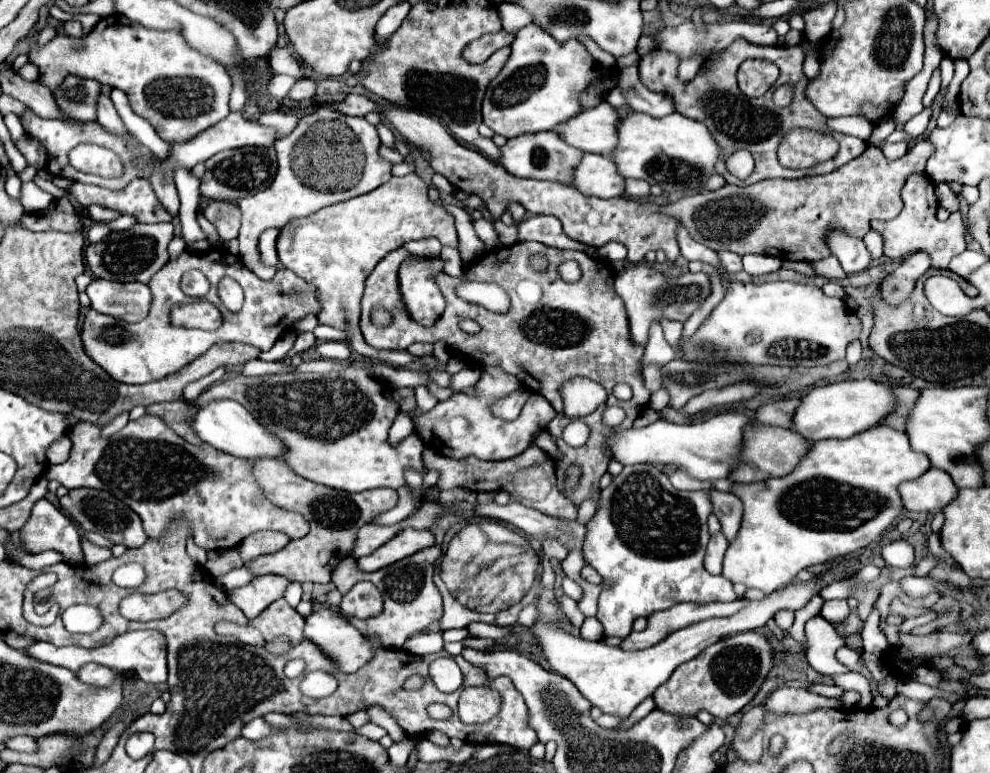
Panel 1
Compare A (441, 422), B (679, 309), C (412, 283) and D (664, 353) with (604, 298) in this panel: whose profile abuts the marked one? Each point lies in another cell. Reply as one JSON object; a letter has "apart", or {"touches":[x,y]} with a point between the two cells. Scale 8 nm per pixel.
{"A":{"touches":[549,403]},"B":{"touches":[625,313]},"C":{"touches":[407,308]},"D":{"touches":[641,358]}}

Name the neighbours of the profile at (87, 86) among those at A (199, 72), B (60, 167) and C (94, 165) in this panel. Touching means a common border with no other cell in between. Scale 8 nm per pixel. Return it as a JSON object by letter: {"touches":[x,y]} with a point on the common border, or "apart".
{"A":{"touches":[80,78]},"B":{"touches":[87,122]},"C":"apart"}

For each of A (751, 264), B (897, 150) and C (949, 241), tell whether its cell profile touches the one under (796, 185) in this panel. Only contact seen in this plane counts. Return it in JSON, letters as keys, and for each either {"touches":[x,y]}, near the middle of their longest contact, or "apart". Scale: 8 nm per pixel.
{"A":{"touches":[763,255]},"B":{"touches":[895,158]},"C":{"touches":[883,220]}}

